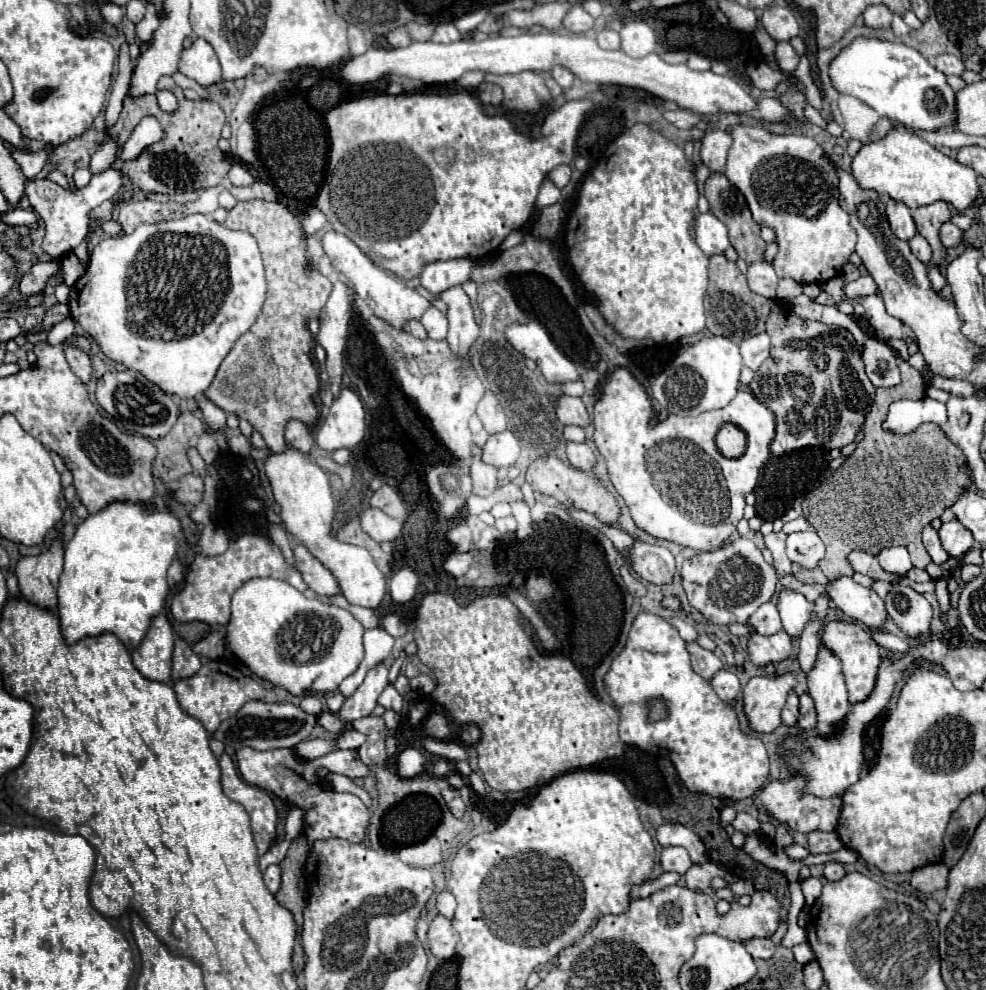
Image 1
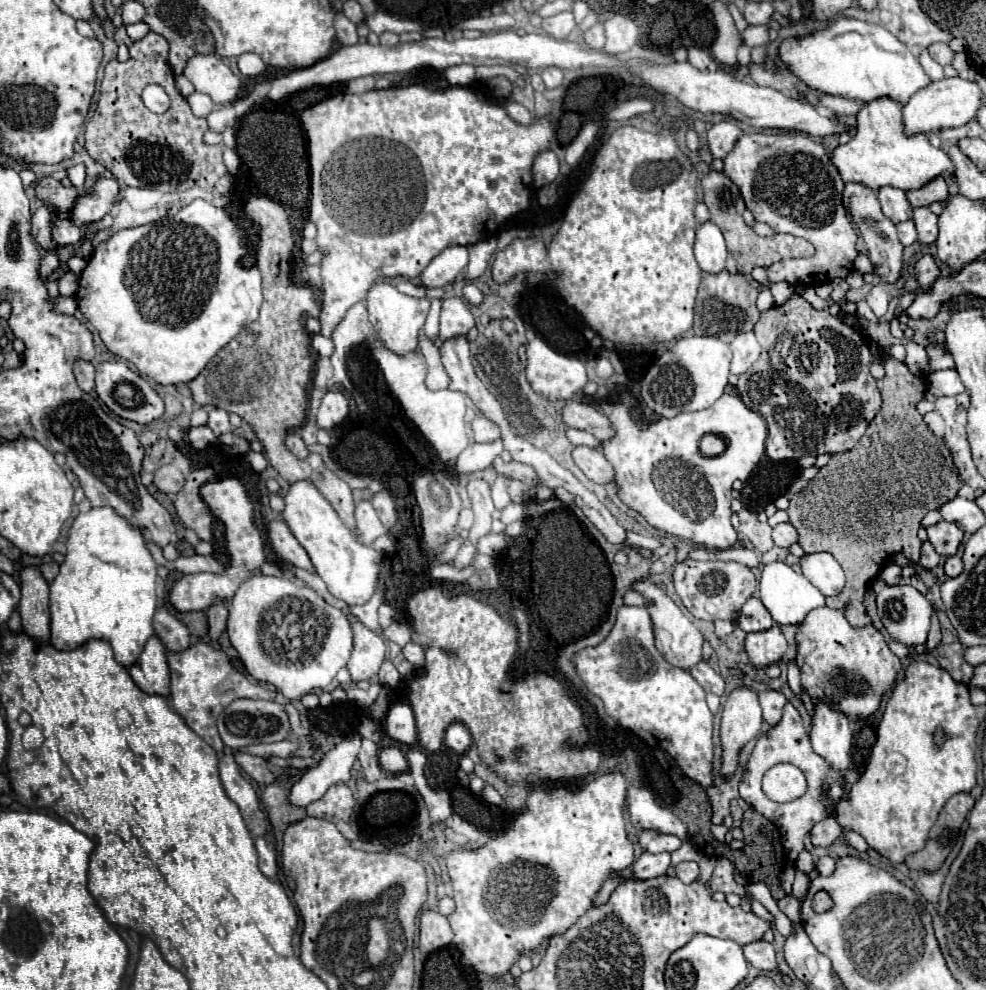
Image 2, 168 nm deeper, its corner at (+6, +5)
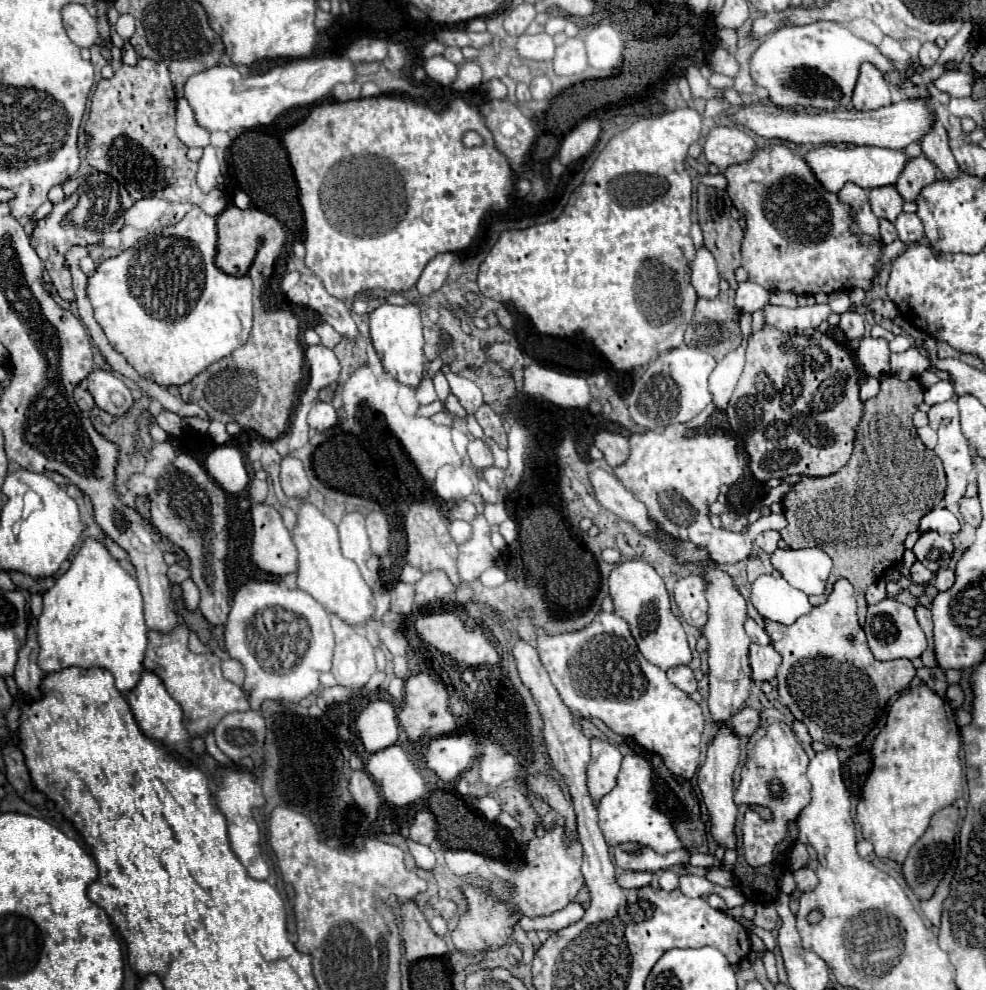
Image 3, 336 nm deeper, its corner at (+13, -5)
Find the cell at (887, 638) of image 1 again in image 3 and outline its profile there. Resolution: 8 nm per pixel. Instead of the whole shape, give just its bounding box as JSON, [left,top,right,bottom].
[864,598,926,670]

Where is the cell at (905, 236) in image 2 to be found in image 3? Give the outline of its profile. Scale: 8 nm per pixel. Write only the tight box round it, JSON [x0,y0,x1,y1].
[880,220,898,244]

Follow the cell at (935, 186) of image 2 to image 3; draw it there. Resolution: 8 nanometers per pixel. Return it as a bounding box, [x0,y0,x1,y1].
[896,156,936,202]

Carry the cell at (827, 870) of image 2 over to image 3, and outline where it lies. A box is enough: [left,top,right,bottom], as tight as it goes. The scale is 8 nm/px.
[794,868,818,892]

